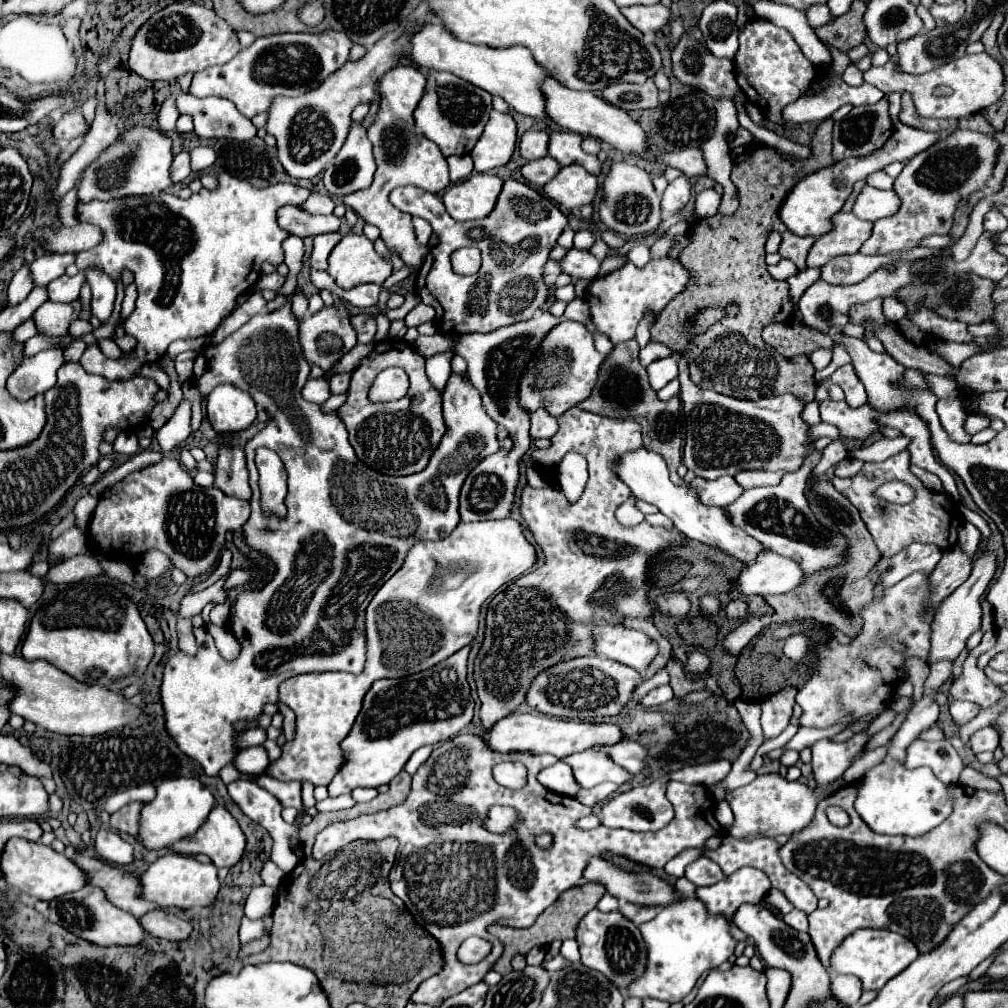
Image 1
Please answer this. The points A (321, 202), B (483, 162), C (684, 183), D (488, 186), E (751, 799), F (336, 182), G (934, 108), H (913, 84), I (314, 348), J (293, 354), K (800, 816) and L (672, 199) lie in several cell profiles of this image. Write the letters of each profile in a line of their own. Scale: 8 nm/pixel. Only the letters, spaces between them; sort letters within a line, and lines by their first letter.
A
B
C L
D
E K
F
G H
I
J

